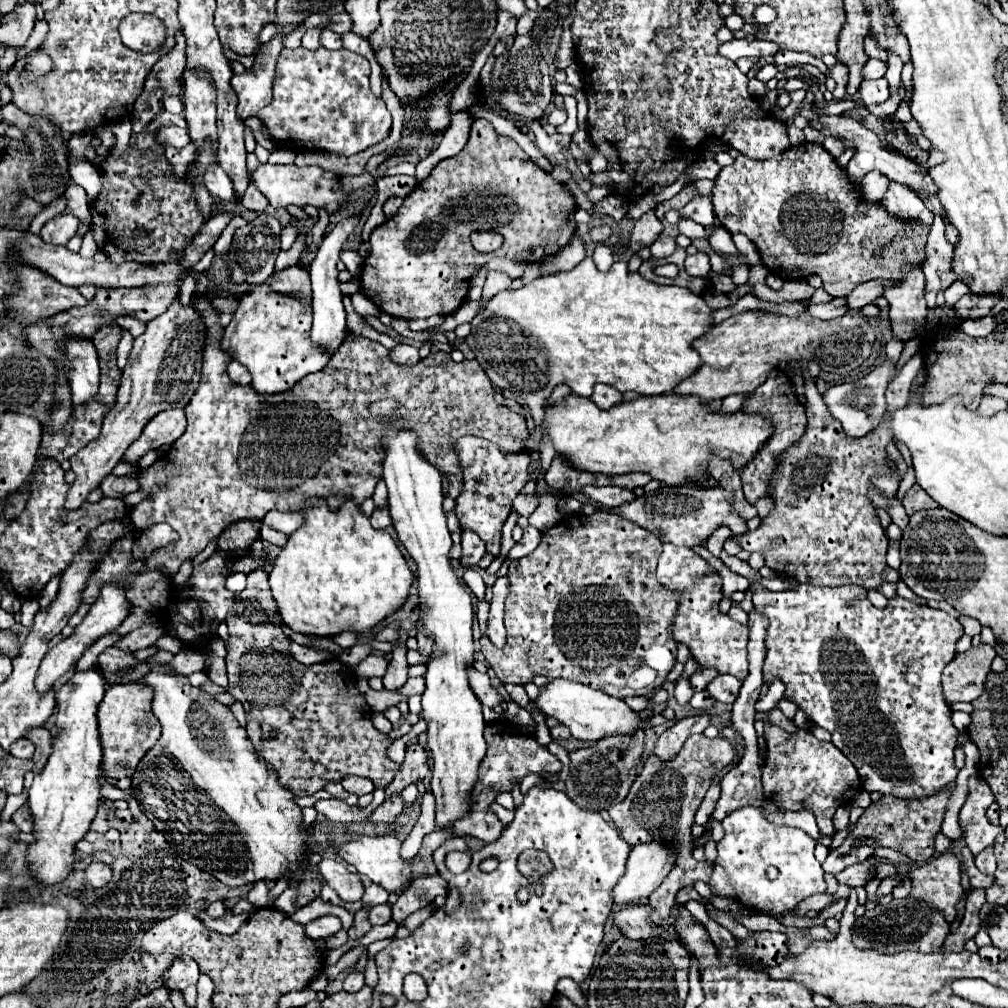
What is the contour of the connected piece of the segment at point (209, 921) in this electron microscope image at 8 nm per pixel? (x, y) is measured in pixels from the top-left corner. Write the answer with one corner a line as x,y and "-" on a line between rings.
201,910
197,914
197,918
201,918
201,922
205,922
205,926
209,926
213,932
221,932
221,934
235,934
241,924
247,920
247,916
235,916
235,914
225,914
221,918
213,918
209,916
207,910

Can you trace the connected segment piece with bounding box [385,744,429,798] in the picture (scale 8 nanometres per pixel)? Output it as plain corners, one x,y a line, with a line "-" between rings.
409,744
405,762
399,766
393,782
385,788
387,798
401,794
409,784
417,784
429,774
429,764
427,764
427,752
419,744

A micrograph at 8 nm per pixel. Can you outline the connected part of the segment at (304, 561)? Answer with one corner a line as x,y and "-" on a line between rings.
309,498
307,504
309,506
301,508
301,528
289,534
287,544
273,560
269,574
271,592
277,600
281,620
301,634
335,636
345,630
365,632
379,624
385,616
393,614
405,602
413,574
395,540
387,534
387,530
373,528
353,498
347,498
337,510
331,510
325,498

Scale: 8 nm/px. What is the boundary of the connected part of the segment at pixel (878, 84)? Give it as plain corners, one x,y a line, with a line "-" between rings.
887,78
863,80
861,82
861,90
859,90
859,98
861,98
861,102
863,102
865,108
869,108
873,104
883,104
889,98

